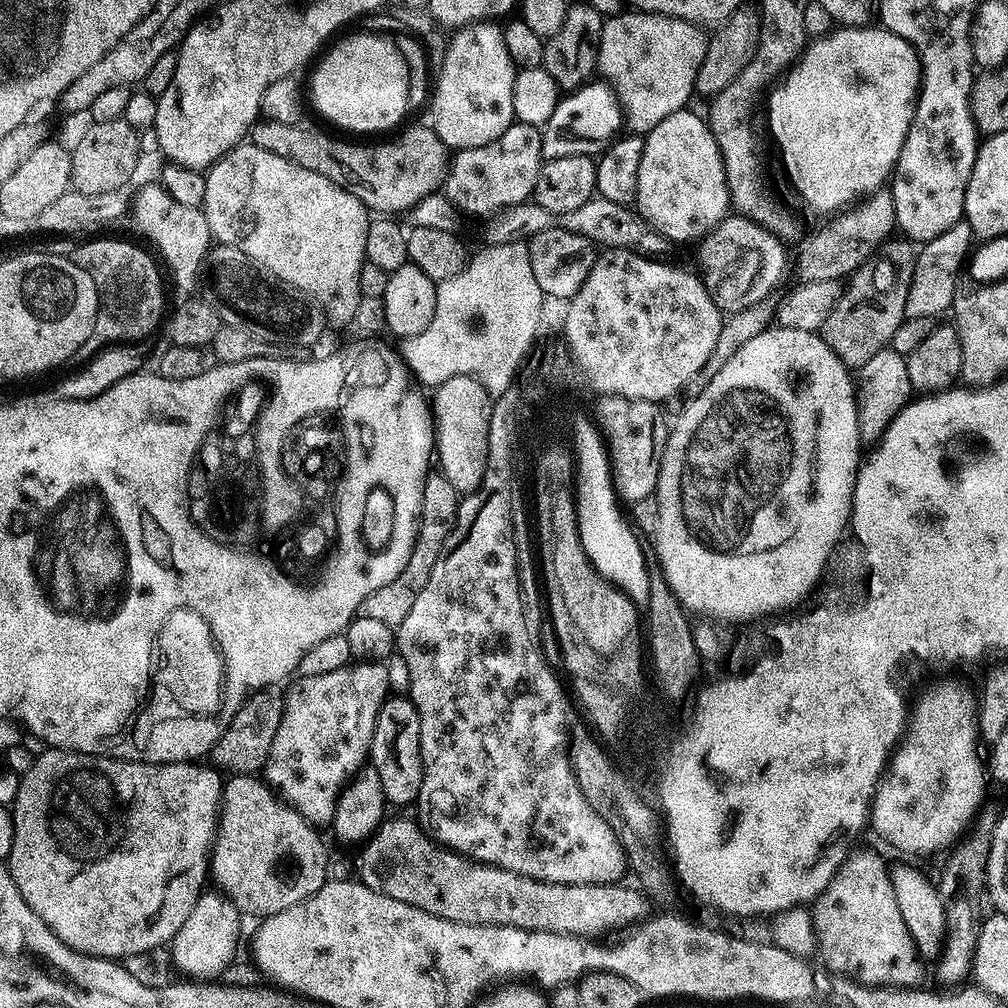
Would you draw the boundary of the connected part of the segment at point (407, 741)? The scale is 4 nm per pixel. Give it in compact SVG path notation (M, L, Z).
M392 694L384 701L374 726L370 764L382 778L384 799L389 805L408 804L417 799L424 777L420 753L420 719L414 702L407 695Z

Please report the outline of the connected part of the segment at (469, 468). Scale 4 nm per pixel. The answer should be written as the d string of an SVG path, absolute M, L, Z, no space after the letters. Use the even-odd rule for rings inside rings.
M452 376L449 380L439 381L436 392L436 397L430 400L430 412L434 417L434 452L438 457L440 455L440 464L438 464L439 471L444 473L444 477L450 482L450 486L456 488L457 493L467 494L476 491L480 486L482 474L486 470L486 450L488 449L488 423L492 417L492 406L494 403L493 397L489 392L480 385L480 381L474 379L473 376Z

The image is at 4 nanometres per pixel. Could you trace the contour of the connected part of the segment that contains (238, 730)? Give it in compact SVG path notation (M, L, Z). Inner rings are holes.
M268 684L265 688L253 691L245 700L244 704L236 713L234 718L228 723L228 729L220 735L218 742L213 746L210 753L211 759L216 759L215 763L221 768L227 768L227 773L237 776L251 776L259 773L265 762L268 761L270 748L274 746L274 734L278 734L278 726L282 722L284 714L284 703L286 701L286 692L280 684Z

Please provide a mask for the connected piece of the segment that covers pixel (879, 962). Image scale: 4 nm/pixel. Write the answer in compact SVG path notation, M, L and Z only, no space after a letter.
M855 851L832 879L830 886L811 905L810 915L818 952L824 955L825 962L834 971L853 976L856 979L853 981L861 985L881 988L910 988L923 981L920 979L924 976L925 965L915 942L910 938L910 930L906 930L906 922L902 922L902 910L898 910L892 876L878 853Z

